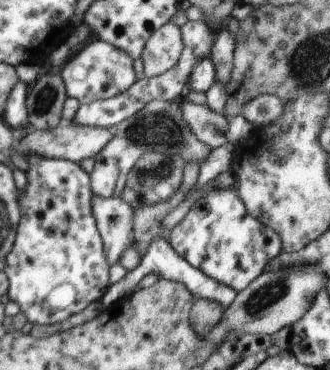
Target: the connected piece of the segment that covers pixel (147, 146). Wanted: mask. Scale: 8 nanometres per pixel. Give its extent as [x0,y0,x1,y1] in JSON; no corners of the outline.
[90,99,213,199]

